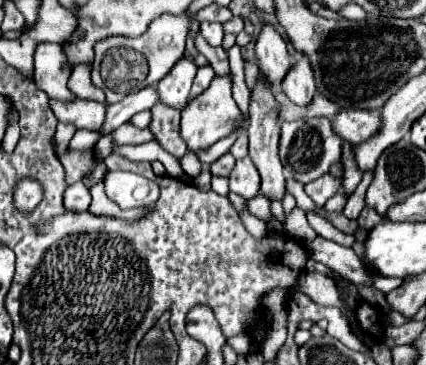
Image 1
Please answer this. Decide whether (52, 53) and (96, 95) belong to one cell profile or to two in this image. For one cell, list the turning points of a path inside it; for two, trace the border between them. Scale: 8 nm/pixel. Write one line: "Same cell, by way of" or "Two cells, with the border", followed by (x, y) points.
Two cells, with the border (73, 67), (71, 77), (68, 81), (68, 87), (72, 91), (72, 94), (76, 96), (76, 99)

